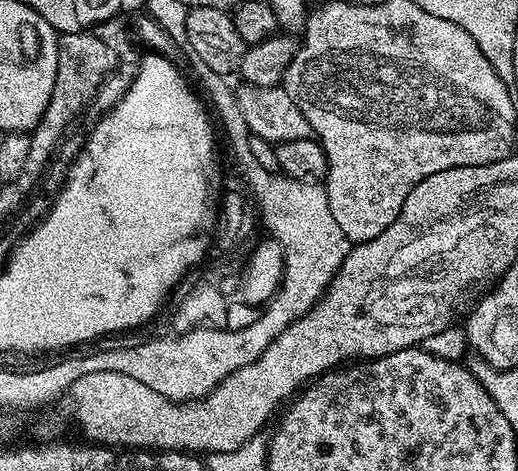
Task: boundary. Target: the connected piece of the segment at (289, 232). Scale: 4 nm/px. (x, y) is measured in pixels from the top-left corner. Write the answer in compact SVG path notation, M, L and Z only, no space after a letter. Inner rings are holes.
M222 89L216 97L216 105L228 114L226 129L232 139L232 149L244 165L244 177L248 185L240 181L233 187L236 197L256 196L256 205L260 208L260 217L256 218L256 209L248 201L236 201L232 205L232 214L228 222L218 229L221 253L214 257L214 279L212 287L218 289L220 313L200 313L195 303L188 303L180 315L181 337L160 337L157 341L144 341L126 349L104 349L101 353L92 353L89 357L68 357L65 361L50 364L40 371L24 371L20 382L38 382L50 377L56 371L66 372L68 381L64 385L71 387L82 375L94 375L94 371L118 371L122 375L137 377L146 381L158 395L170 397L174 401L187 401L205 397L218 383L222 383L230 373L238 371L244 365L254 363L262 351L282 330L290 327L303 313L308 313L320 296L328 289L328 284L336 278L336 272L342 267L348 254L350 242L342 235L342 227L334 215L330 215L328 190L323 184L299 181L282 172L271 173L256 162L250 155L250 136L248 124L242 119L234 100L233 90ZM262 223L268 231L268 244L276 243L286 258L288 273L280 265L280 277L274 289L260 299L260 313L256 301L250 301L250 315L246 311L246 281L254 255L258 253L258 237ZM220 319L220 327L214 321Z

